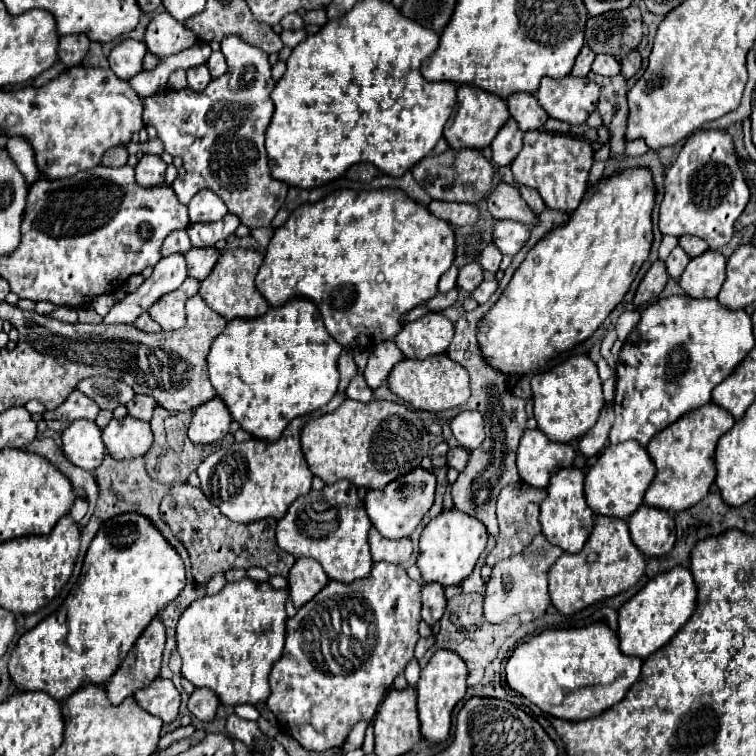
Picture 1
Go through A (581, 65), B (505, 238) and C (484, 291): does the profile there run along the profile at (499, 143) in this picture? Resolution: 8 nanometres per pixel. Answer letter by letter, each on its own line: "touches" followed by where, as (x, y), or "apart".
A: apart
B: apart
C: apart

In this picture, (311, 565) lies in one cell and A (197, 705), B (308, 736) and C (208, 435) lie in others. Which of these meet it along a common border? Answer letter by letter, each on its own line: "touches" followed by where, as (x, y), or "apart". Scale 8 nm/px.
A: apart
B: touches (314, 595)
C: apart

